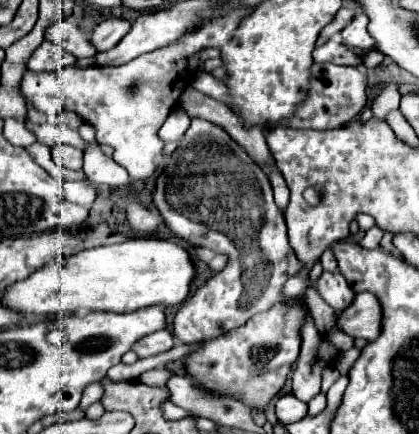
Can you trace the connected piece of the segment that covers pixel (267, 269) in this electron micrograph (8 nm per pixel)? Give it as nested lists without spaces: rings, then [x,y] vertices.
[[[191,118],[191,126],[181,138],[179,148],[173,152],[173,158],[175,162],[167,166],[157,178],[153,206],[159,210],[167,228],[177,238],[227,256],[227,266],[209,278],[193,296],[189,296],[175,314],[173,334],[185,344],[197,344],[217,338],[219,332],[225,334],[231,328],[245,324],[251,316],[269,310],[277,302],[285,302],[281,296],[281,286],[293,274],[299,274],[303,264],[289,246],[285,218],[273,202],[273,190],[267,174],[221,126],[205,122],[203,118]]]

